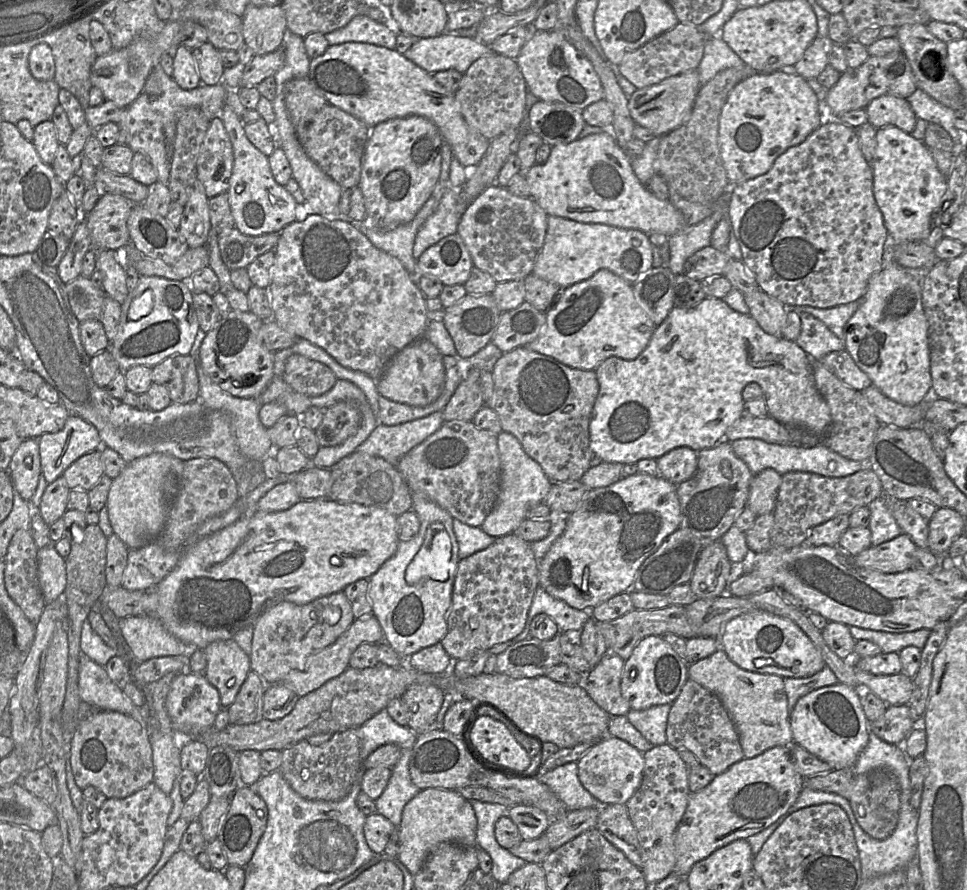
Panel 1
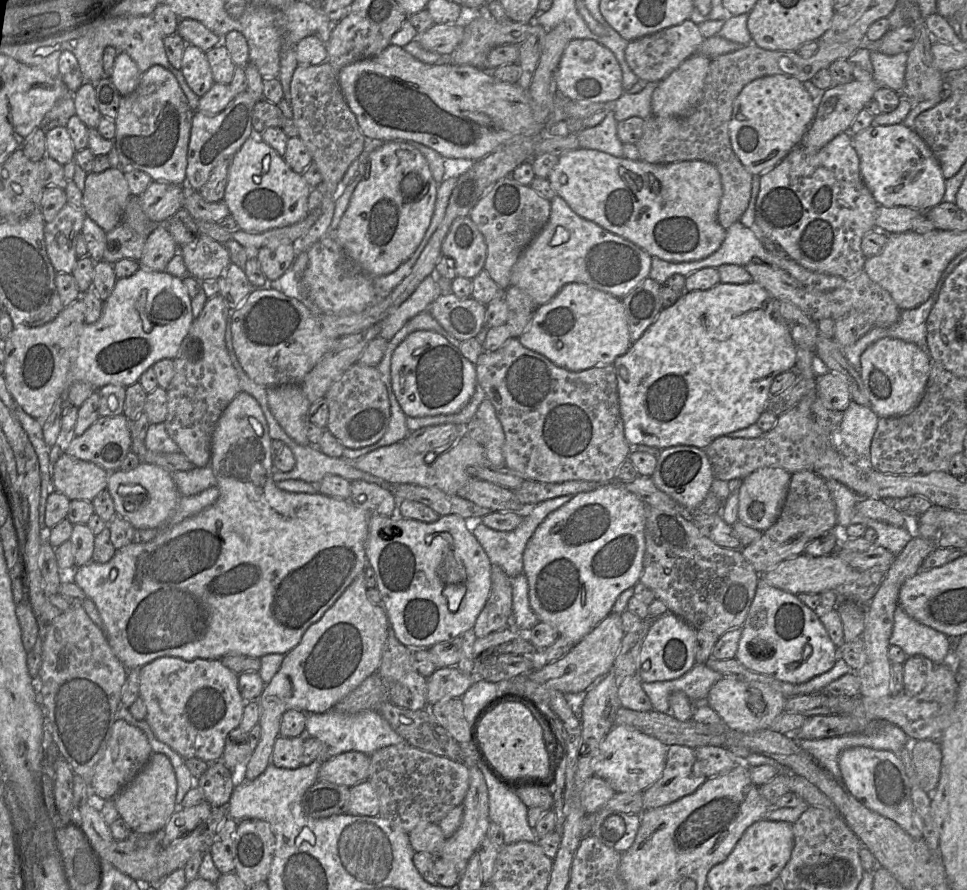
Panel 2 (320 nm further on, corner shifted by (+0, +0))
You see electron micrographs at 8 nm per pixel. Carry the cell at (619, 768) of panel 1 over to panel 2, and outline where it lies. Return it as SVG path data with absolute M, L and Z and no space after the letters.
M614 725L592 760L593 776L608 782L616 793L643 792L661 777L667 749L668 746L652 736L626 725Z

